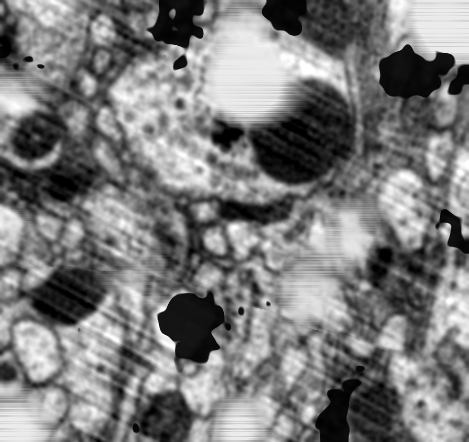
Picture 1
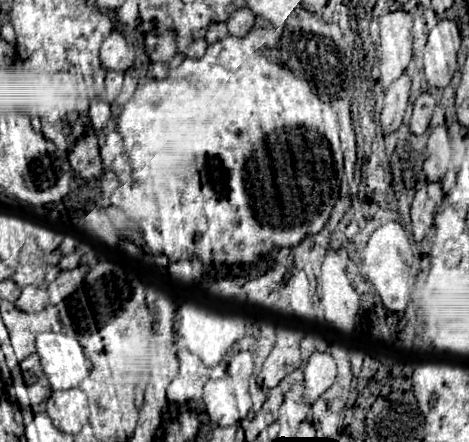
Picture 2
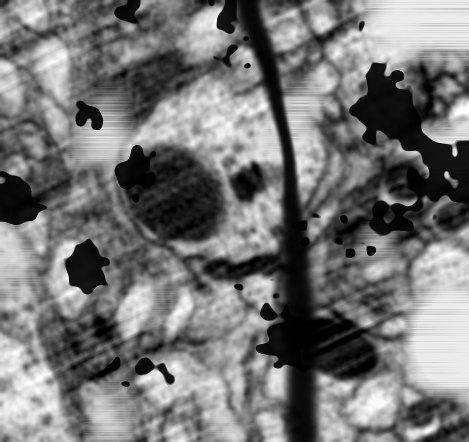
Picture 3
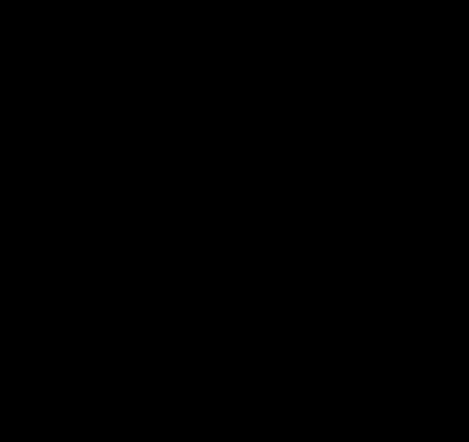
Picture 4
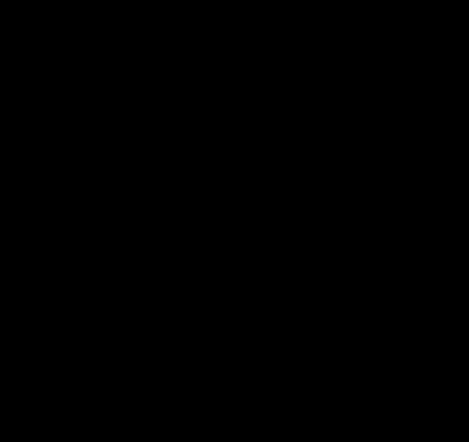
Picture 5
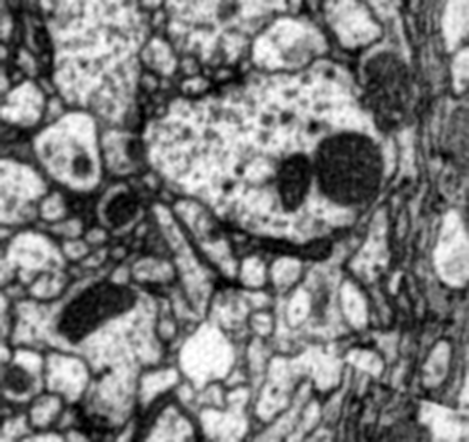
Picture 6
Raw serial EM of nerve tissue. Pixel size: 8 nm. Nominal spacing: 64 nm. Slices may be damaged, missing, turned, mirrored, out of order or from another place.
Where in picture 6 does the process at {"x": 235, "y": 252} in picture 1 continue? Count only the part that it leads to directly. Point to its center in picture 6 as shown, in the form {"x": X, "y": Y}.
{"x": 285, "y": 270}

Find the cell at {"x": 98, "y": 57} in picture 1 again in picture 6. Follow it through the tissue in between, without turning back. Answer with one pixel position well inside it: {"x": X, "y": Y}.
{"x": 148, "y": 83}

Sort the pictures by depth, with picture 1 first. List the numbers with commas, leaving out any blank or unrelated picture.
1, 2, 3, 6

